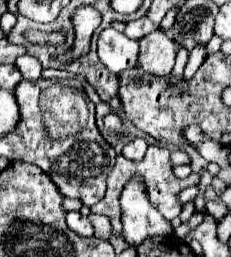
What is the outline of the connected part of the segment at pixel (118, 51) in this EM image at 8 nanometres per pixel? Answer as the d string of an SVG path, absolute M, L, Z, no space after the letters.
M106 28L98 38L98 56L110 72L120 74L126 68L134 68L138 58L138 42L130 40L124 32Z

